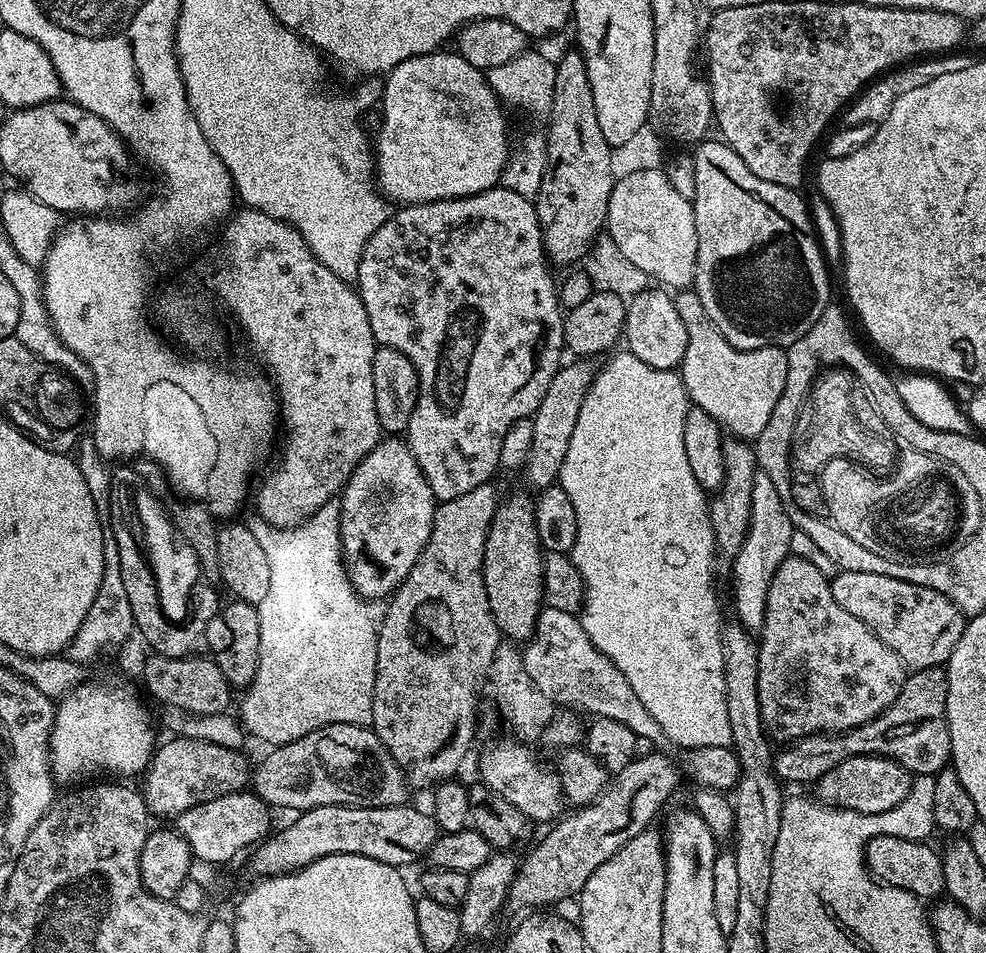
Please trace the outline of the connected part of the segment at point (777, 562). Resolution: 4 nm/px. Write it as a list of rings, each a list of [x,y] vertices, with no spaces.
[[[758,470],[750,486],[750,522],[746,530],[746,538],[730,560],[732,604],[736,607],[735,619],[748,629],[749,633],[759,633],[761,626],[764,625],[766,594],[770,590],[770,582],[778,566],[782,566],[782,562],[790,554],[793,529],[793,522],[788,517],[782,498],[778,498],[778,490],[774,487],[774,482],[770,482],[770,478],[763,470]]]

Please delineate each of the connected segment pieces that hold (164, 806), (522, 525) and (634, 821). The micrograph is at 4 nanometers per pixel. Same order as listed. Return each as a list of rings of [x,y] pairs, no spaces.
[[[182,736],[168,738],[163,744],[153,751],[143,777],[142,795],[153,817],[178,817],[210,798],[241,791],[249,783],[250,768],[244,765],[239,751]]]
[[[520,492],[514,493],[513,496],[505,495],[496,507],[484,551],[486,598],[490,602],[494,622],[507,639],[509,636],[512,640],[520,640],[519,642],[531,640],[540,610],[545,607],[542,586],[544,552],[534,522],[535,509],[531,495],[523,496]]]
[[[648,750],[645,756],[644,753],[637,755],[635,760],[631,760],[622,770],[614,773],[593,804],[577,807],[555,821],[545,831],[549,832],[529,850],[528,857],[519,861],[516,876],[508,887],[507,903],[516,908],[528,908],[524,910],[544,910],[549,907],[547,904],[568,900],[571,896],[572,899],[579,897],[590,874],[594,874],[594,870],[598,870],[598,866],[602,866],[606,858],[614,858],[614,854],[618,854],[618,850],[622,850],[622,846],[626,846],[630,838],[649,831],[651,824],[648,823],[655,818],[660,807],[671,798],[672,791],[679,786],[680,772],[670,757],[671,755],[655,750]]]

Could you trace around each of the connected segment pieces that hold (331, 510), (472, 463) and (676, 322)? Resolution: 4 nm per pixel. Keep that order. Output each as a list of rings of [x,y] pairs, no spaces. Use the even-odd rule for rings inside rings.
[[[333,498],[328,500],[314,514],[310,514],[300,524],[292,528],[271,528],[263,522],[256,522],[251,525],[254,534],[258,538],[262,550],[266,553],[266,559],[270,566],[270,587],[267,590],[266,598],[258,605],[260,610],[260,657],[258,658],[258,670],[248,687],[243,689],[240,700],[240,712],[238,719],[243,725],[243,730],[249,737],[257,736],[265,740],[268,746],[294,742],[294,738],[302,738],[310,734],[310,730],[318,730],[327,724],[334,722],[346,722],[347,724],[367,725],[372,719],[372,695],[374,694],[374,682],[376,681],[376,633],[378,631],[377,621],[372,621],[368,613],[369,605],[360,597],[348,580],[348,569],[344,567],[344,552],[340,549],[340,502]]]
[[[507,186],[488,188],[473,196],[463,196],[453,200],[431,200],[425,204],[409,204],[400,206],[389,215],[388,220],[366,242],[362,250],[362,258],[358,262],[358,274],[354,287],[360,293],[366,306],[366,318],[370,318],[370,330],[377,345],[385,348],[396,348],[414,366],[418,374],[420,389],[412,417],[406,429],[406,443],[432,495],[437,501],[458,498],[474,490],[478,486],[489,483],[492,475],[500,468],[500,447],[502,438],[506,438],[506,430],[514,426],[514,422],[531,418],[542,406],[542,398],[546,398],[546,390],[550,387],[550,378],[562,367],[560,352],[564,347],[564,316],[558,299],[557,281],[552,281],[548,273],[549,261],[544,254],[542,232],[538,222],[535,203],[529,197],[518,194]]]
[[[651,286],[629,299],[624,314],[622,340],[623,343],[628,343],[625,344],[627,351],[642,358],[646,366],[654,366],[658,370],[679,369],[682,358],[686,354],[688,335],[686,326],[676,309],[675,299],[660,286]]]

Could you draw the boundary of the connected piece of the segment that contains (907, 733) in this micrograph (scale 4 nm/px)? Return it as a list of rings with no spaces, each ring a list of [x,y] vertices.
[[[943,667],[905,675],[898,698],[870,722],[862,722],[862,726],[854,726],[848,732],[816,732],[785,743],[785,754],[792,756],[792,772],[782,776],[783,783],[815,785],[827,772],[834,770],[838,762],[846,762],[851,756],[885,756],[901,764],[913,777],[935,776],[949,767],[952,759],[946,718],[947,693],[948,673]]]

